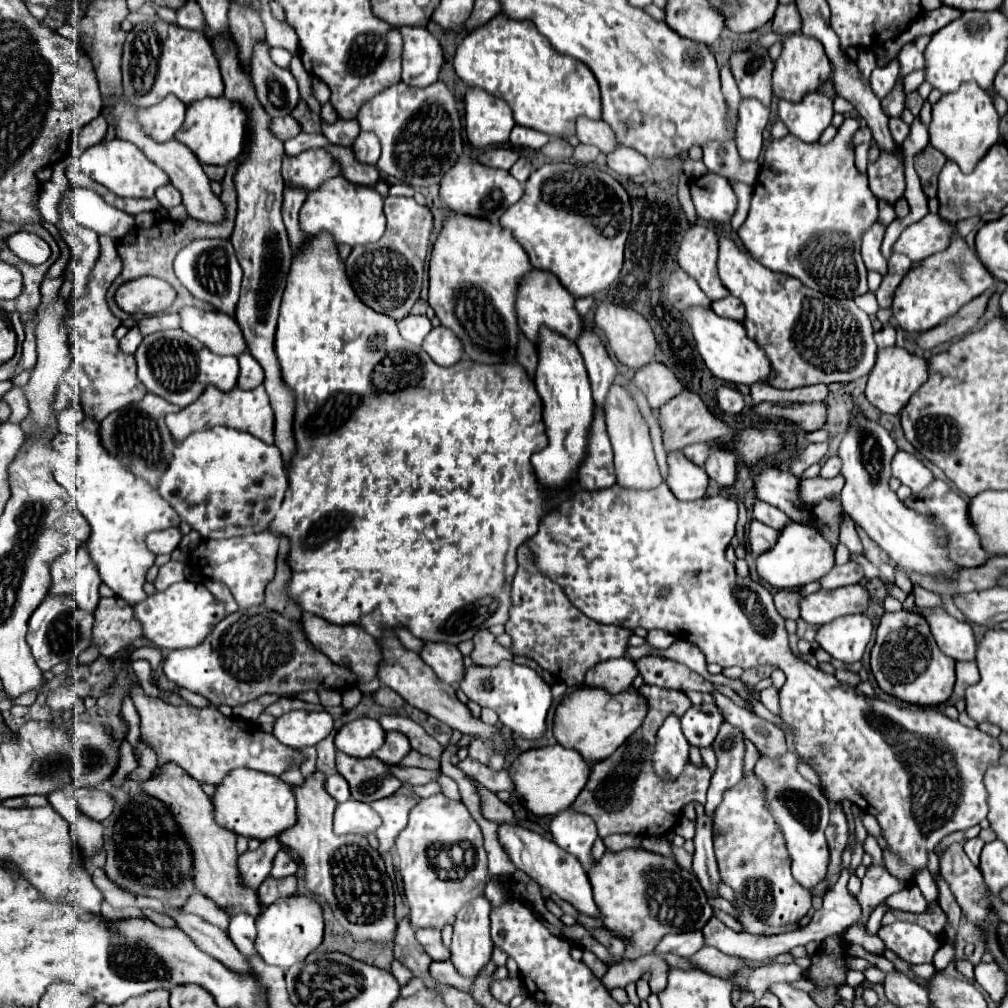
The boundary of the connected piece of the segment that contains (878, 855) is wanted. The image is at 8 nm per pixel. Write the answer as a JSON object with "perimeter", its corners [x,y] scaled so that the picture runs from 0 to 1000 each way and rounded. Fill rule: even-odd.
{"perimeter":[[[861,828],[857,837],[857,844],[865,849],[865,858],[875,858],[876,857],[876,846],[873,839],[870,837],[868,830]]]}

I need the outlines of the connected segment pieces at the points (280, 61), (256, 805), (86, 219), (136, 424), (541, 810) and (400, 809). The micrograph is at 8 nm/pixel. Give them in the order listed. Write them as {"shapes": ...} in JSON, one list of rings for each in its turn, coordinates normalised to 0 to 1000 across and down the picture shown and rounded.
{"shapes":[[[[270,48],[270,50],[268,50],[268,58],[270,58],[270,62],[272,62],[274,65],[286,67],[290,54],[288,54],[284,48]]],[[[228,766],[228,770],[224,770],[224,774],[214,782],[210,798],[212,812],[216,813],[216,817],[236,829],[254,831],[258,835],[272,831],[294,817],[294,792],[290,780],[276,770],[268,770],[262,766]]],[[[77,187],[77,188],[69,188],[69,190],[77,190],[77,192],[75,194],[69,192],[69,198],[67,198],[65,190],[63,190],[60,202],[65,200],[71,206],[71,214],[81,224],[93,228],[95,232],[105,232],[113,238],[119,238],[133,224],[133,214],[129,214],[117,206],[111,206],[93,188]]],[[[145,391],[139,399],[127,401],[125,405],[115,407],[101,417],[101,421],[99,421],[101,440],[111,452],[117,452],[117,456],[125,464],[129,464],[129,468],[143,474],[145,478],[149,478],[155,484],[157,474],[167,464],[171,446],[173,446],[173,437],[171,437],[171,431],[163,419],[163,415],[165,415],[165,411],[177,409],[177,407],[179,407],[177,403],[165,399],[163,395],[159,395],[155,391]]],[[[556,738],[538,740],[518,746],[506,760],[506,770],[512,778],[512,788],[526,806],[534,810],[550,810],[565,802],[573,786],[577,786],[581,774],[585,772],[585,756],[581,756],[581,752],[575,750],[571,744],[560,742]]],[[[397,782],[395,786],[391,786],[391,790],[367,798],[371,806],[375,806],[375,810],[379,812],[379,819],[373,821],[371,825],[377,835],[377,845],[389,843],[391,831],[405,817],[405,808],[413,800],[413,796],[415,796],[413,788],[409,788],[403,782]]]]}

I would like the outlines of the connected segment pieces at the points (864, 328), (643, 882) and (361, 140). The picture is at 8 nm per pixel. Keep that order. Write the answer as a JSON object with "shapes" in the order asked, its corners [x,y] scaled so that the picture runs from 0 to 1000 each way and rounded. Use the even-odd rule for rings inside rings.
{"shapes":[[[[712,234],[714,254],[712,270],[716,282],[740,306],[738,325],[764,357],[764,373],[756,379],[774,387],[823,381],[841,381],[861,373],[869,359],[867,327],[859,310],[847,298],[823,296],[812,288],[800,286],[792,276],[770,272],[752,262],[740,248],[734,248],[722,234]]],[[[623,841],[605,845],[593,853],[583,865],[589,895],[597,901],[597,915],[603,923],[621,931],[619,952],[631,952],[649,942],[659,927],[696,923],[704,913],[704,897],[692,871],[673,861],[667,851]]],[[[357,131],[349,143],[349,151],[357,163],[373,163],[377,155],[377,141],[369,131]]]]}

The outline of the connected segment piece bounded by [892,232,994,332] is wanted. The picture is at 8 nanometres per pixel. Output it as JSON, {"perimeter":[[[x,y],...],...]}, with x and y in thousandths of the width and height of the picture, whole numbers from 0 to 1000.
{"perimeter":[[[944,232],[942,244],[937,250],[925,252],[913,262],[907,262],[889,286],[885,313],[899,329],[919,329],[946,313],[956,302],[972,294],[984,284],[984,272],[974,264],[970,254],[960,246],[952,232]]]}

